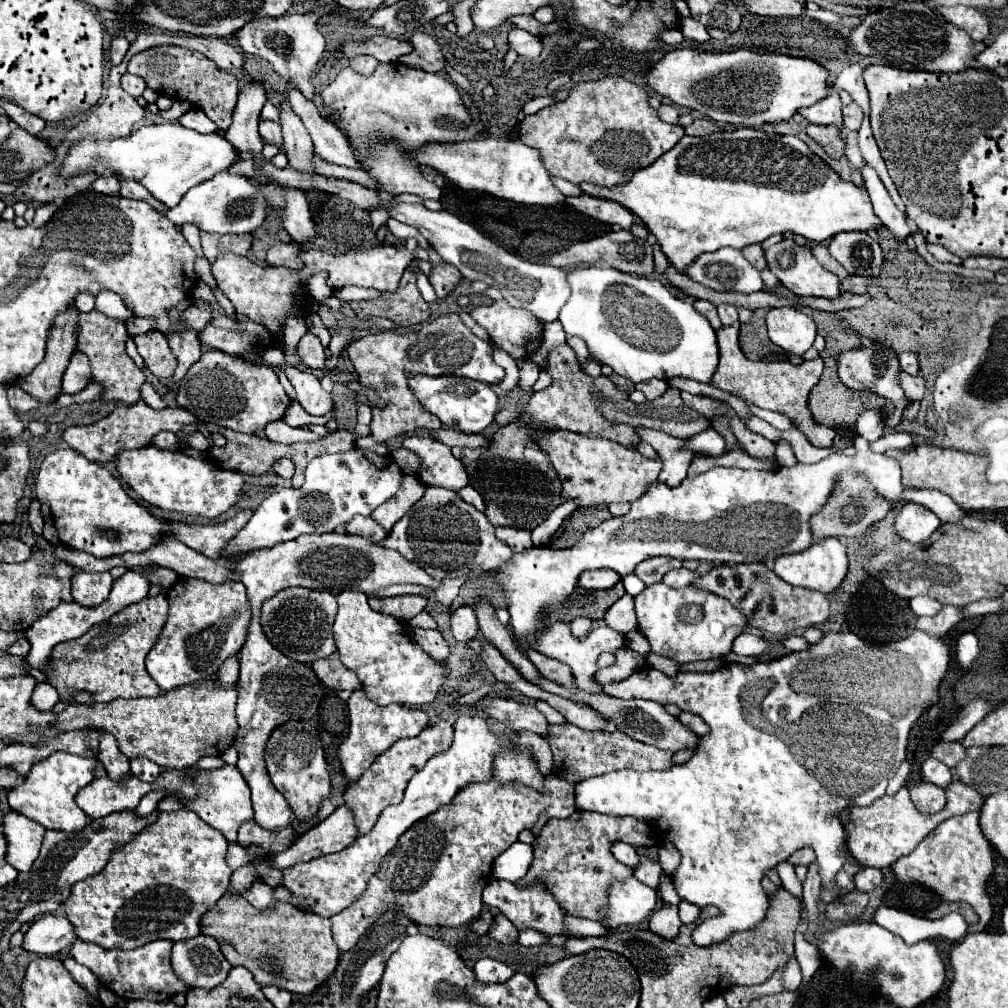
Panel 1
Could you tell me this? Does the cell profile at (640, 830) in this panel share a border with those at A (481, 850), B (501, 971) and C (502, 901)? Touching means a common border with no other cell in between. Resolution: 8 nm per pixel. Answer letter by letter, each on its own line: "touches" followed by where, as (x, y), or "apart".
A: touches (564, 817)
B: apart
C: touches (547, 890)

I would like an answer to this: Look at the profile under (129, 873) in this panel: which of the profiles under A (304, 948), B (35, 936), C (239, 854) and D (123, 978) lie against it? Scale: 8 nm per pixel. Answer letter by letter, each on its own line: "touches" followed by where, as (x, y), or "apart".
A: touches (208, 911)
B: touches (72, 925)
C: touches (226, 860)
D: touches (124, 949)

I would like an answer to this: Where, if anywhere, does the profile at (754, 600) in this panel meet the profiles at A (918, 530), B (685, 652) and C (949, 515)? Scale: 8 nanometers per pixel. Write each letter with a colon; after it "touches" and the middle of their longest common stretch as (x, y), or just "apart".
A: apart
B: touches (723, 598)
C: touches (742, 562)

